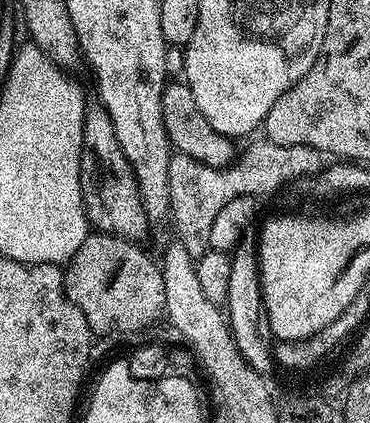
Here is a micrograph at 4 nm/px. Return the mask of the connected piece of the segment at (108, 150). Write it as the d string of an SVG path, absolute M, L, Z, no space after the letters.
M98 103L88 104L83 111L83 147L88 154L95 156L101 168L96 171L96 181L84 180L83 209L87 212L87 220L100 233L110 233L113 237L126 237L136 243L142 242L147 233L149 218L141 201L141 191L137 185L135 173L131 169L129 159L125 159L125 151L121 151L121 143L117 143L117 131L113 131L113 119L109 119L109 111Z

